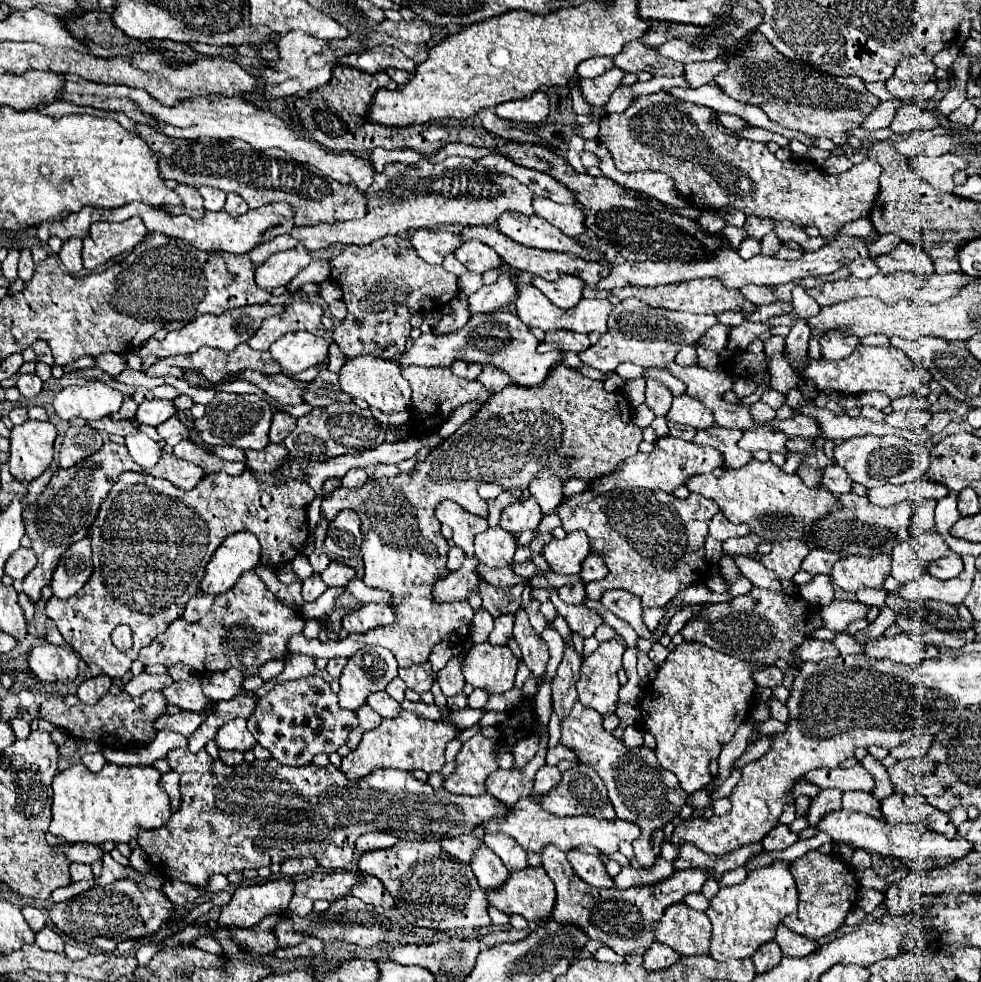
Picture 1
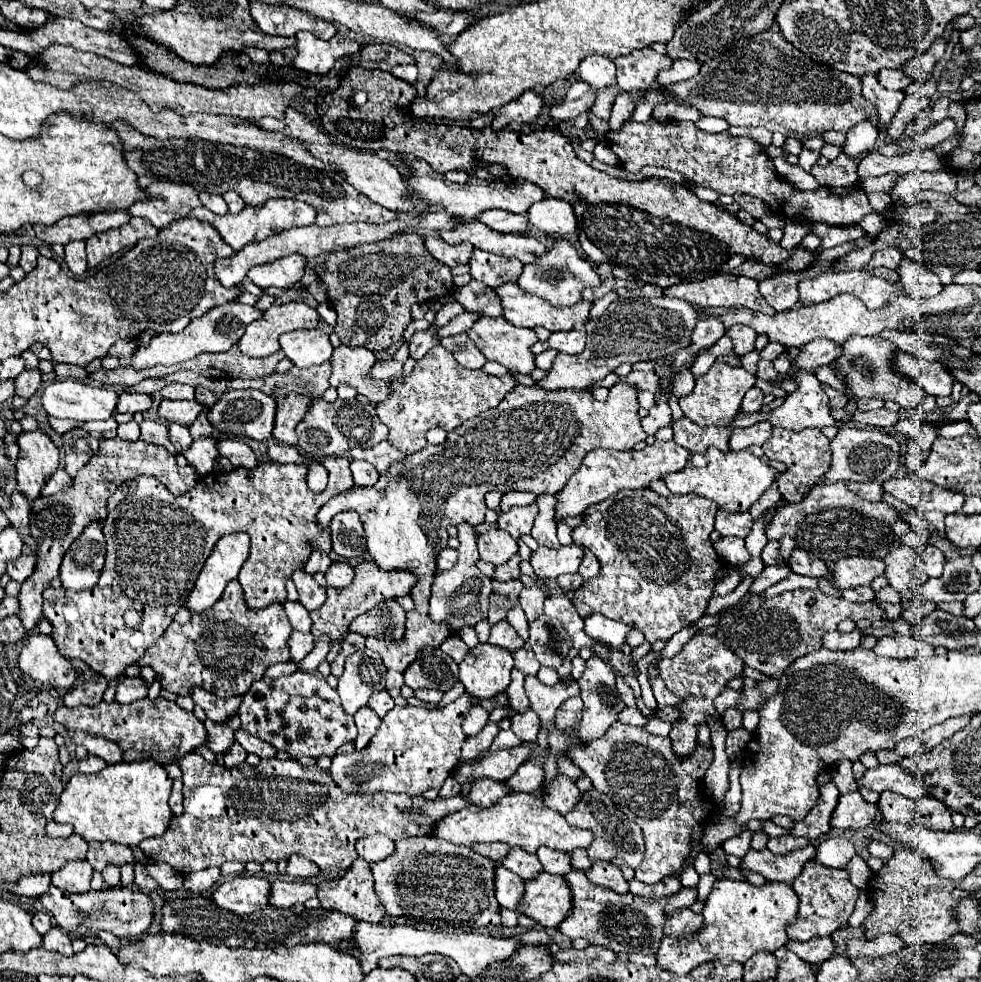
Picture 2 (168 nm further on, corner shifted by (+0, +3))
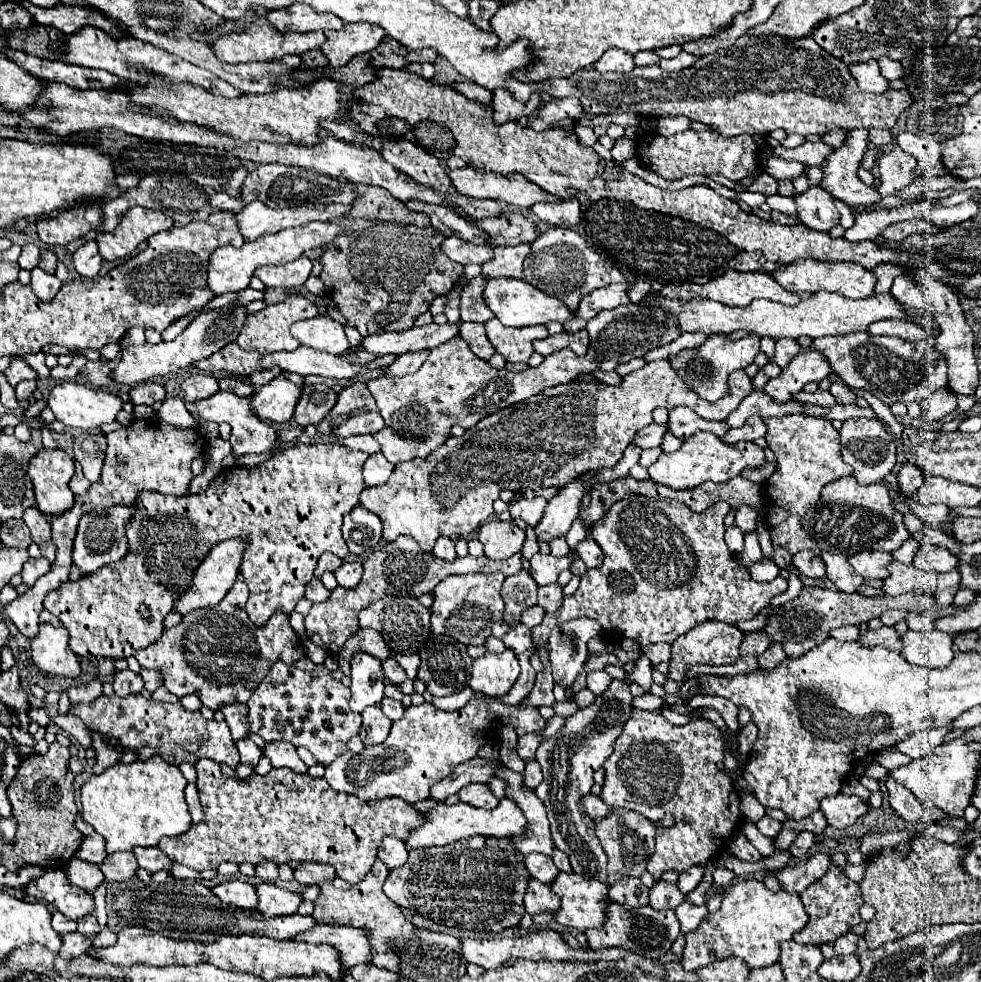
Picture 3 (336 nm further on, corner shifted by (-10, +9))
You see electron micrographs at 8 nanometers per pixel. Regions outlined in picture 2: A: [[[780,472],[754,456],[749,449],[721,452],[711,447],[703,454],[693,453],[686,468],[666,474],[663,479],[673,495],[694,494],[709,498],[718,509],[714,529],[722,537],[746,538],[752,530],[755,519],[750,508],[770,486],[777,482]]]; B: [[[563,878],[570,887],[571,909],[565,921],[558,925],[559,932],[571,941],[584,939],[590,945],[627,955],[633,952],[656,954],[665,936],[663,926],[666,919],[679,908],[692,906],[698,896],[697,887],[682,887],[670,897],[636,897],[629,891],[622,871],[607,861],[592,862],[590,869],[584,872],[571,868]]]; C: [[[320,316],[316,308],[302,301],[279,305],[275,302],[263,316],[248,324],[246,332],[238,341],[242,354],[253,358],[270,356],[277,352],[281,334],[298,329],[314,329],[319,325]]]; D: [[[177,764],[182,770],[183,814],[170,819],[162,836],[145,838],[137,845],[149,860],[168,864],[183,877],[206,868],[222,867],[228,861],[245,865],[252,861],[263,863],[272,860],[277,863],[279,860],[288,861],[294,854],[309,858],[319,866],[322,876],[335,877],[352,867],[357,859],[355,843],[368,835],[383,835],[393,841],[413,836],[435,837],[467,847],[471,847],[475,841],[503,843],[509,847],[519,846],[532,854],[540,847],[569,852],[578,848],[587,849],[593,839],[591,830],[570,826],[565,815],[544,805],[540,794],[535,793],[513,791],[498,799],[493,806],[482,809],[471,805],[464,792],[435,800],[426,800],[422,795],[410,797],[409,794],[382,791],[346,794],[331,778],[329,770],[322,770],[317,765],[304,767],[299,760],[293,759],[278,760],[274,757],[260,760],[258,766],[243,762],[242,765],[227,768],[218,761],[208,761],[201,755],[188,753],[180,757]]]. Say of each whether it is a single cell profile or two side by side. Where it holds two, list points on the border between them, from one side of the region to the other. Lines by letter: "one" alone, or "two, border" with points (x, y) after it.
A: two, border (719, 509), (729, 513), (749, 511)
B: two, border (584, 872), (595, 885), (601, 885), (618, 893), (628, 892)
C: one
D: two, border (470, 805), (457, 809), (437, 821), (433, 825), (433, 836)

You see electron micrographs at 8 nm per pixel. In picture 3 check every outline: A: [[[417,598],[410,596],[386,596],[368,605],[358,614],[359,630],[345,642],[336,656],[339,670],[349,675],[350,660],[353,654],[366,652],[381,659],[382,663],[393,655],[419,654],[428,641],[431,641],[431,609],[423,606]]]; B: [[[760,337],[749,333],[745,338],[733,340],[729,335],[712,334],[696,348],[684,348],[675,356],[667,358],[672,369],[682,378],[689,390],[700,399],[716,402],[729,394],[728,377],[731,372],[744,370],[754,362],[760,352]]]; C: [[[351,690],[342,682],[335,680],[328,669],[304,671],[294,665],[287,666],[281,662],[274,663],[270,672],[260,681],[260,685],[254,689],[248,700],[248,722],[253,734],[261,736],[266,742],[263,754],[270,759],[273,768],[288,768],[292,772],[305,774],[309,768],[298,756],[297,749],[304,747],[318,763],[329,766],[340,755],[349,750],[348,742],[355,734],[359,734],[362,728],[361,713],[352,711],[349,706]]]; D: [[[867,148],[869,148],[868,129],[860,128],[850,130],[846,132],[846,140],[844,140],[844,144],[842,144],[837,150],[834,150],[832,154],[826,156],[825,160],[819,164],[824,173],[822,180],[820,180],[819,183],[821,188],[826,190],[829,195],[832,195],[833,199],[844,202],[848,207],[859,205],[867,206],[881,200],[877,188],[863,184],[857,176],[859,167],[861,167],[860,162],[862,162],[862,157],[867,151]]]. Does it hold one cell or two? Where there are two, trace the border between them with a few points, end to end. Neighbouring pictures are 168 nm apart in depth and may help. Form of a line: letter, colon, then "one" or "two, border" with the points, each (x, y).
A: two, border (359, 628), (369, 627), (375, 629), (382, 636), (388, 649), (393, 654)
B: one
C: two, border (266, 743), (283, 740), (289, 742), (296, 749)
D: one

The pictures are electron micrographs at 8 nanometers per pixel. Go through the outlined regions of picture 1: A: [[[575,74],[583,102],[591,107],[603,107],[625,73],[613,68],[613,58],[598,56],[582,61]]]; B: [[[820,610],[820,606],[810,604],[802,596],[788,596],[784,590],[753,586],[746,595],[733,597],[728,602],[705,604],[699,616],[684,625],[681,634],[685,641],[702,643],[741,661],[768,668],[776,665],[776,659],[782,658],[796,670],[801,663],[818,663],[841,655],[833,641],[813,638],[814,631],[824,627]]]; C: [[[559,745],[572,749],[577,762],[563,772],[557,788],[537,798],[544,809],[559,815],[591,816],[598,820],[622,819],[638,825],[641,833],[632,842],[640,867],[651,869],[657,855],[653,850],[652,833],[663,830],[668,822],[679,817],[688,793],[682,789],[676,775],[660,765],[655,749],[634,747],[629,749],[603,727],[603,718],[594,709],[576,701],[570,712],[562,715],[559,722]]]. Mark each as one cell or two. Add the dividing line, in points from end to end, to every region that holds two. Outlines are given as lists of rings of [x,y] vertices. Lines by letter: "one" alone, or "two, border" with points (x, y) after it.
A: two, border (613, 68), (598, 76), (579, 77), (576, 79)
B: two, border (812, 638), (807, 639), (796, 650), (795, 655), (799, 663)
C: two, border (577, 762), (587, 764), (603, 782), (607, 797), (618, 817)

